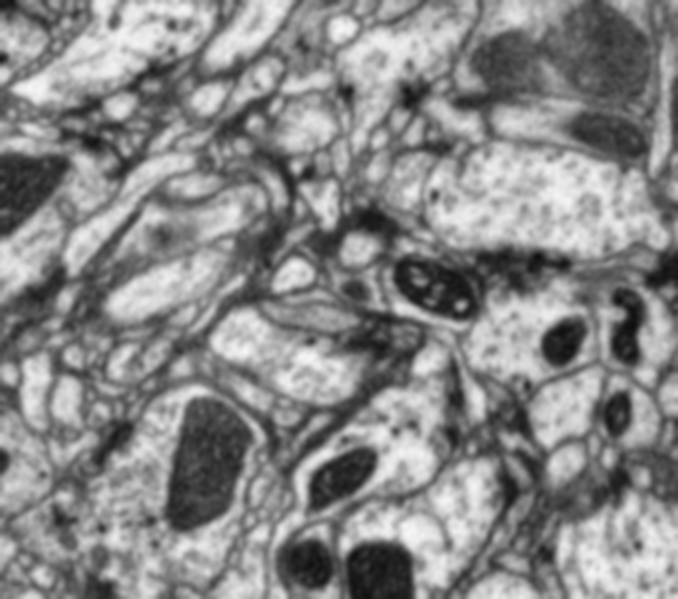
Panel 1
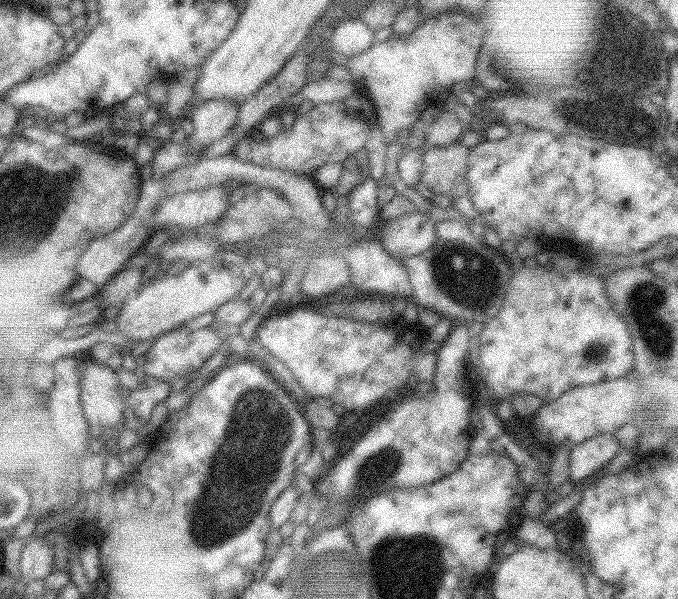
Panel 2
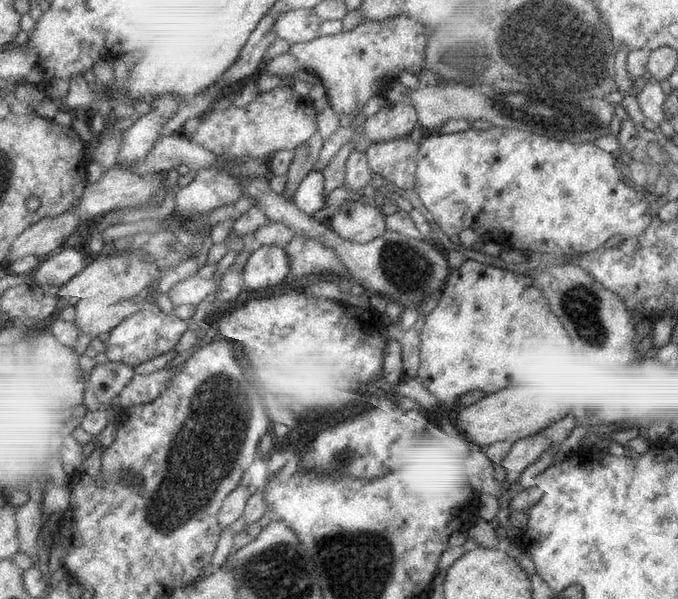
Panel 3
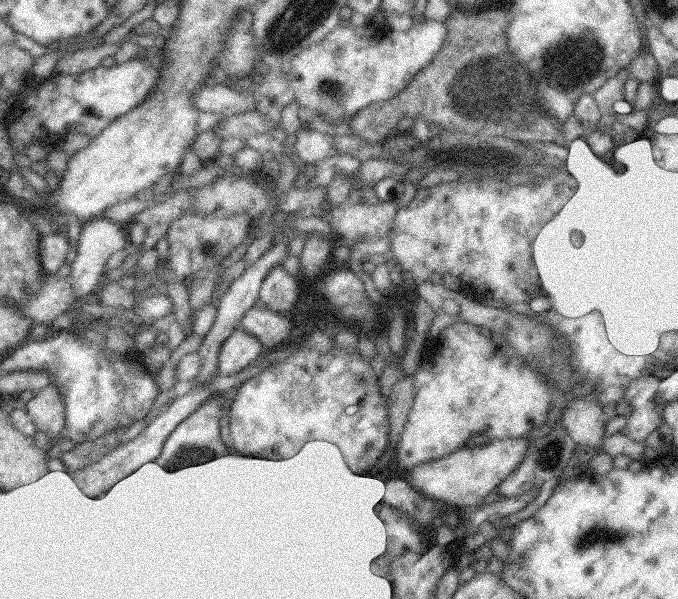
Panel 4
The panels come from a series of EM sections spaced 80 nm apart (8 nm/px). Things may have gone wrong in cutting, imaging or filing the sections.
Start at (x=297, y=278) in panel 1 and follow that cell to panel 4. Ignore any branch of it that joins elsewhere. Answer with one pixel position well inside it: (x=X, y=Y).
(x=241, y=350)

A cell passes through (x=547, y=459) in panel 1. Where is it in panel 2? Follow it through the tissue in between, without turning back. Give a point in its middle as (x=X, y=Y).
(x=591, y=455)

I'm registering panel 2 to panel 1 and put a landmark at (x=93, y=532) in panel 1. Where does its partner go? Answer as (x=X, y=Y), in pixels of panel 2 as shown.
(x=117, y=551)

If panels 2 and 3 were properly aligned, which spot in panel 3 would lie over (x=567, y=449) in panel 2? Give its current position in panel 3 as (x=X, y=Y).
(x=505, y=446)

